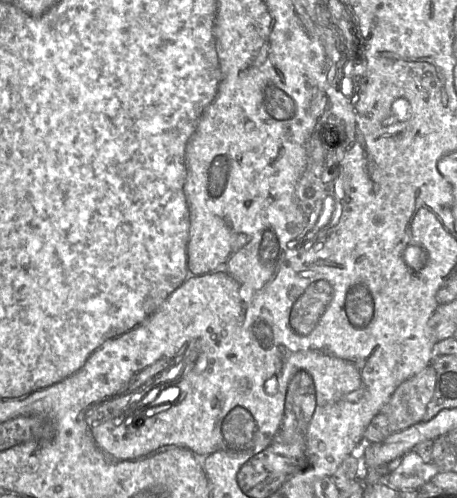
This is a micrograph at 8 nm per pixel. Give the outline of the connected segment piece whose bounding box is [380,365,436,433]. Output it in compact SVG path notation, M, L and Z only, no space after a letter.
M431 365L397 387L380 412L387 416L392 433L422 421L435 387L436 372Z

